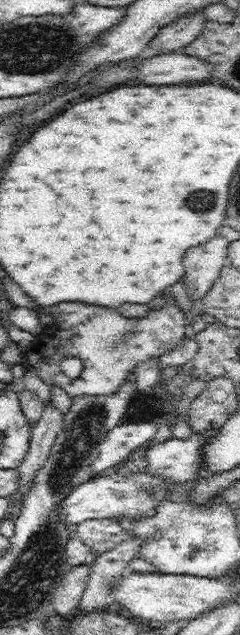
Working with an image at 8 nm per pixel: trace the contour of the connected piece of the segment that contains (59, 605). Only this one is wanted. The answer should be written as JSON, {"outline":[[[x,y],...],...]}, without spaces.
{"outline":[[[78,565],[63,576],[61,585],[55,590],[51,601],[55,615],[66,619],[72,616],[89,581],[89,573],[89,566]]]}

